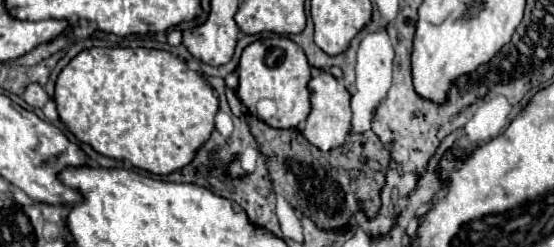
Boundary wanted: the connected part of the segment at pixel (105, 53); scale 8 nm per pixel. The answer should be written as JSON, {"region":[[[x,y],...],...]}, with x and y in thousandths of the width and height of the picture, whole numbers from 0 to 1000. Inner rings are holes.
{"region":[[[258,190],[150,198],[106,296],[96,409],[106,482],[146,579],[164,587],[182,628],[233,652],[240,676],[280,709],[301,709],[341,660],[348,603],[356,603],[356,587],[363,587],[363,571],[370,571],[384,530],[384,482],[395,433],[384,352],[356,287],[345,287],[330,247],[301,206]]]}

